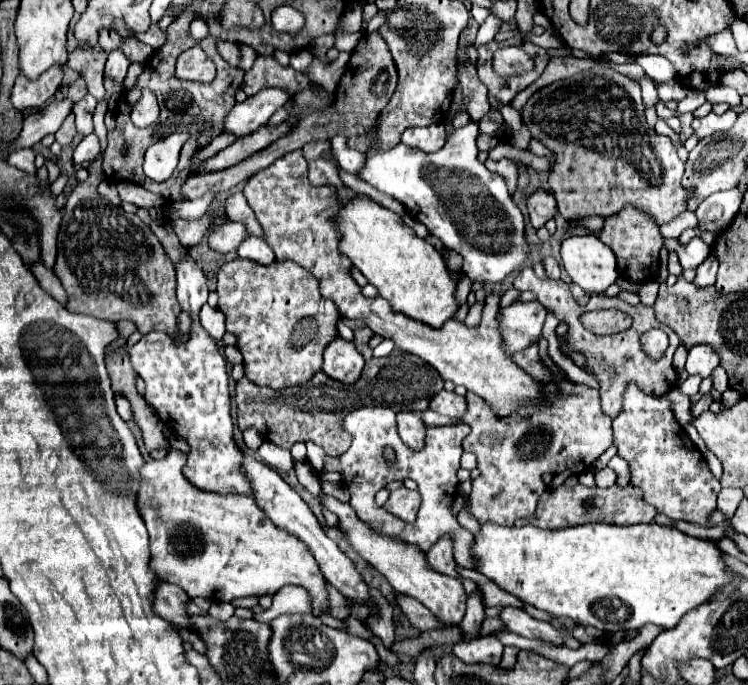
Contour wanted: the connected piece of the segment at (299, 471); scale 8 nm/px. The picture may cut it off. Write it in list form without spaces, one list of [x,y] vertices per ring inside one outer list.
[[[294,459],[294,471],[296,471],[296,477],[298,481],[304,485],[304,489],[308,493],[312,493],[314,497],[322,497],[324,491],[322,491],[322,485],[320,485],[320,479],[318,479],[318,473],[316,471],[310,471],[310,465],[306,463],[306,459]]]

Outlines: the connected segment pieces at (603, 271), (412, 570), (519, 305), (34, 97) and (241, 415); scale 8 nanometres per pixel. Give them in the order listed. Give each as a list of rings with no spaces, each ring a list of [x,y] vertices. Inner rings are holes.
[[[574,235],[562,241],[562,259],[570,279],[586,293],[604,293],[616,283],[616,257],[596,235]]]
[[[326,495],[322,499],[322,503],[334,511],[338,515],[338,527],[344,533],[344,537],[350,541],[350,545],[374,567],[378,569],[388,583],[394,587],[396,593],[402,595],[410,595],[414,599],[418,599],[424,607],[428,607],[432,611],[432,615],[442,621],[444,625],[458,625],[466,613],[466,593],[462,587],[460,579],[452,579],[446,575],[436,573],[424,559],[424,551],[420,551],[416,545],[410,543],[402,543],[402,541],[394,541],[388,535],[378,535],[368,523],[360,521],[356,511],[348,505],[338,501],[336,497]]]
[[[516,301],[510,307],[502,307],[498,329],[506,355],[520,353],[532,343],[538,343],[538,339],[542,337],[544,319],[546,309],[538,301]]]
[[[56,65],[54,69],[50,67],[50,71],[44,71],[34,81],[20,73],[18,79],[14,81],[14,87],[10,93],[10,101],[12,101],[14,109],[24,111],[28,107],[44,105],[58,91],[62,77],[64,77],[64,65]]]
[[[394,351],[390,357],[374,357],[366,363],[364,375],[356,385],[344,385],[322,371],[316,373],[306,385],[288,389],[288,391],[272,391],[268,387],[258,387],[250,383],[250,379],[240,379],[236,383],[236,407],[238,407],[238,427],[248,429],[256,427],[262,435],[268,435],[268,439],[280,447],[290,449],[298,441],[314,441],[316,445],[324,447],[328,455],[342,455],[350,443],[352,437],[336,437],[342,435],[342,417],[358,407],[366,405],[386,405],[392,411],[424,411],[430,403],[430,399],[442,389],[444,381],[430,367],[426,361],[418,359],[416,355]],[[342,407],[342,413],[330,413]]]

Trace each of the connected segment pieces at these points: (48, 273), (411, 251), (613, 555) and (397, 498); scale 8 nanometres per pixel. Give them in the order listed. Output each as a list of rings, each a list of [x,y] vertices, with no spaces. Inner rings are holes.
[[[36,263],[36,265],[32,267],[32,273],[34,273],[34,277],[38,279],[40,287],[42,287],[48,295],[52,295],[58,303],[66,305],[66,291],[62,291],[62,287],[60,287],[60,283],[58,283],[58,277],[54,275],[52,269],[44,267],[42,263]]]
[[[356,195],[352,203],[342,207],[336,215],[336,227],[342,233],[340,251],[348,255],[368,283],[378,287],[378,295],[390,301],[396,313],[434,329],[440,329],[448,319],[454,319],[458,311],[454,297],[456,283],[442,255],[428,241],[416,237],[394,211],[380,207],[366,195]]]
[[[484,523],[482,529],[474,535],[474,543],[472,543],[472,559],[474,559],[474,569],[480,571],[484,577],[488,577],[492,583],[496,583],[500,589],[504,589],[510,595],[516,595],[520,601],[534,605],[536,609],[544,609],[556,617],[568,617],[572,619],[576,625],[592,625],[598,627],[606,633],[616,633],[620,629],[624,631],[636,631],[646,623],[654,623],[660,625],[662,629],[672,629],[682,615],[686,615],[688,611],[696,609],[698,605],[706,603],[722,585],[730,583],[732,573],[724,567],[720,549],[716,547],[714,541],[704,541],[704,539],[696,539],[696,537],[688,537],[684,533],[680,533],[678,529],[672,527],[664,527],[658,523],[646,523],[646,525],[608,525],[608,523],[584,523],[584,525],[574,525],[574,527],[564,527],[564,529],[540,529],[534,525],[524,525],[524,527],[502,527],[496,523]]]
[[[400,487],[390,493],[390,499],[386,501],[384,507],[392,515],[398,515],[402,521],[412,523],[416,519],[418,507],[420,507],[420,495],[418,495],[418,491],[410,491],[406,487]]]

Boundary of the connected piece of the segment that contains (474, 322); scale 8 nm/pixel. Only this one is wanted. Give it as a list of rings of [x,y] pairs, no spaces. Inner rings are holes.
[[[476,302],[468,311],[464,324],[468,327],[476,327],[479,325],[482,316],[484,302]]]

